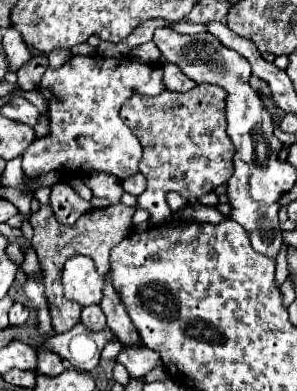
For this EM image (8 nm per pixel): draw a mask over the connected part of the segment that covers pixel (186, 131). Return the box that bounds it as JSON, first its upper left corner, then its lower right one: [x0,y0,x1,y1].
[121,85,235,225]

